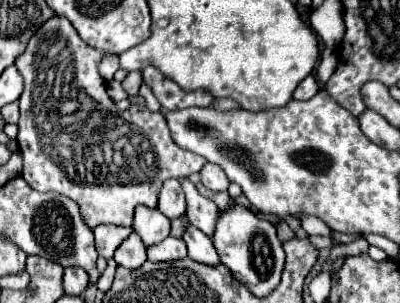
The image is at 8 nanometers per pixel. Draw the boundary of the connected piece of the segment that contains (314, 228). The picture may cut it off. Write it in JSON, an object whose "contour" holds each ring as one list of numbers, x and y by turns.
{"contour":[[301,216,301,224,303,230,307,230,309,234,319,234,319,236,331,236,331,230,325,226,323,220,319,220,317,216]]}

